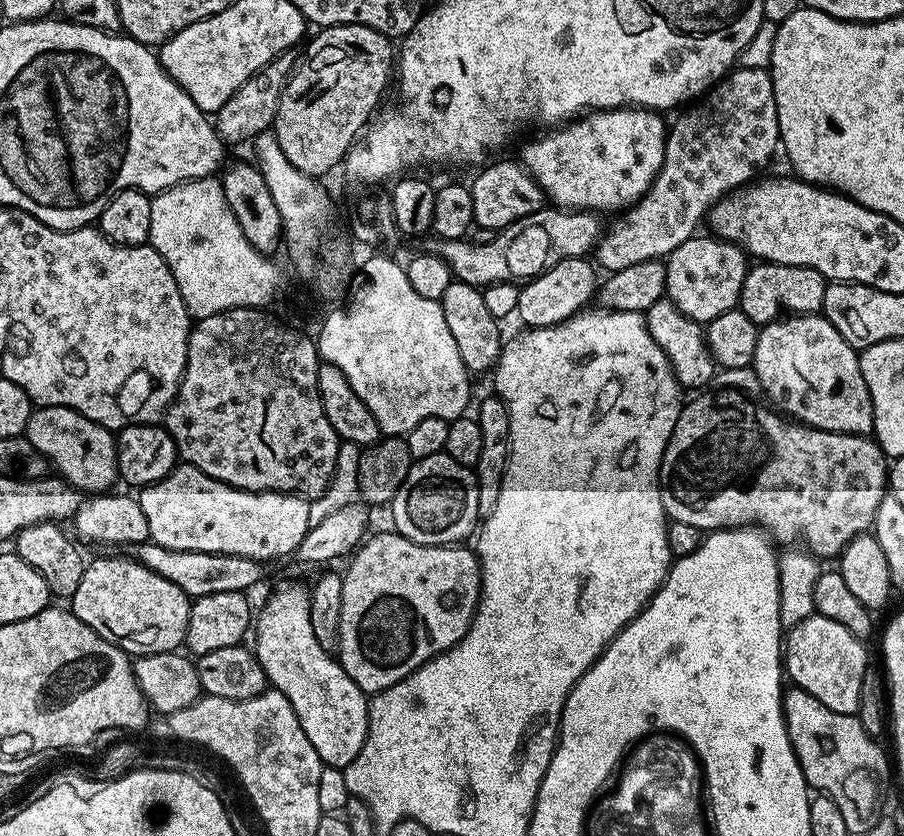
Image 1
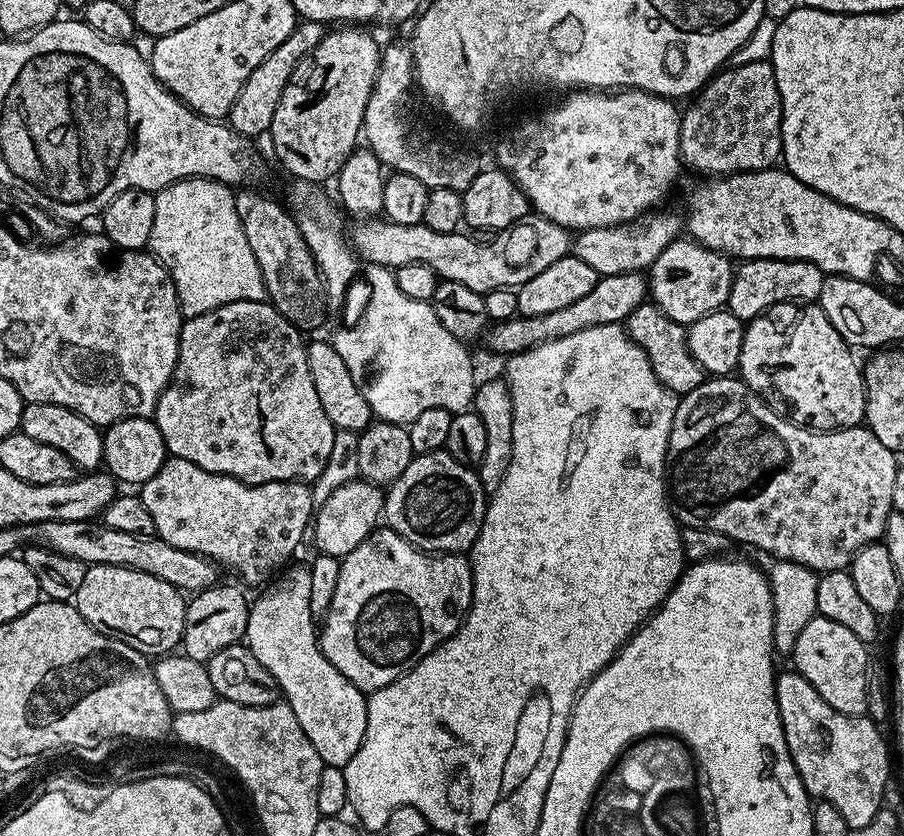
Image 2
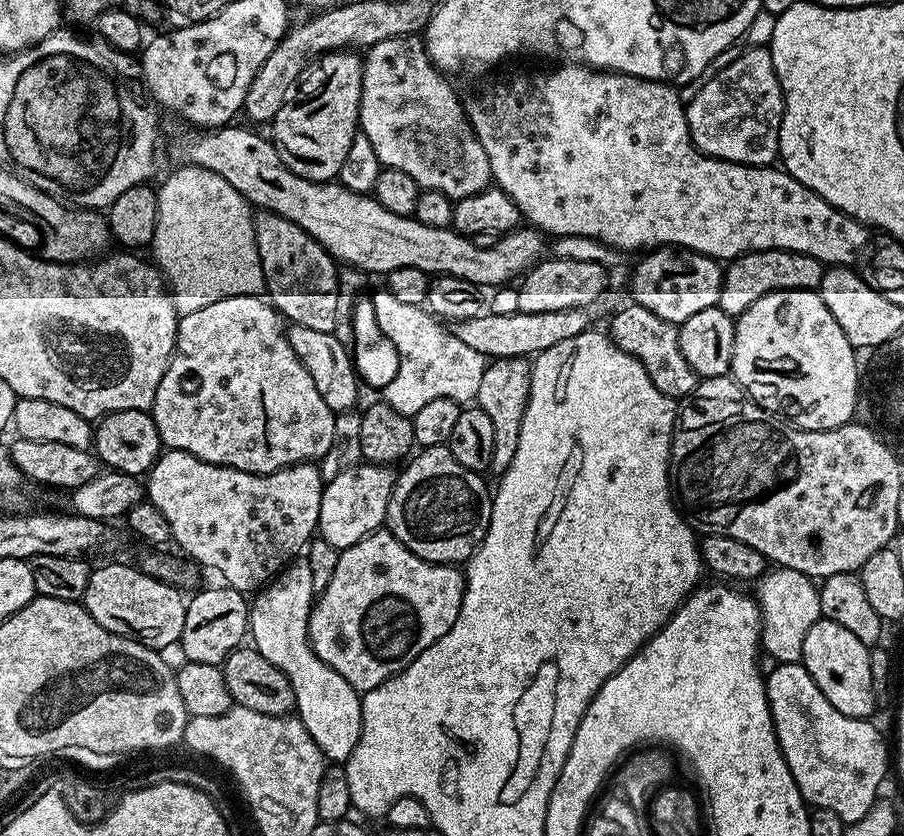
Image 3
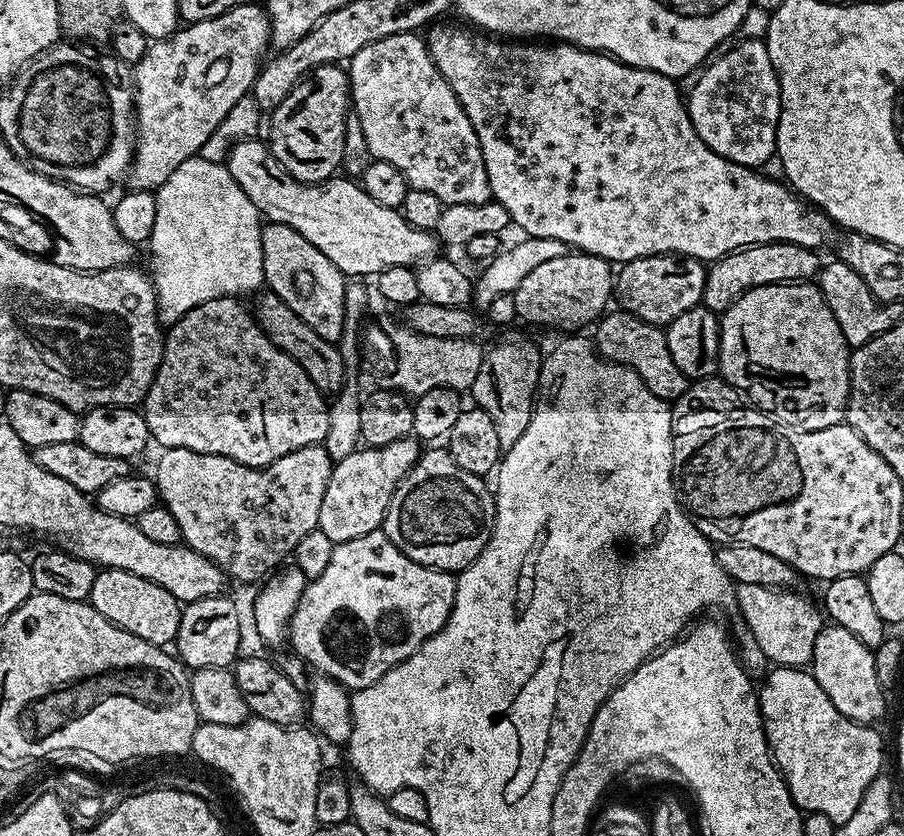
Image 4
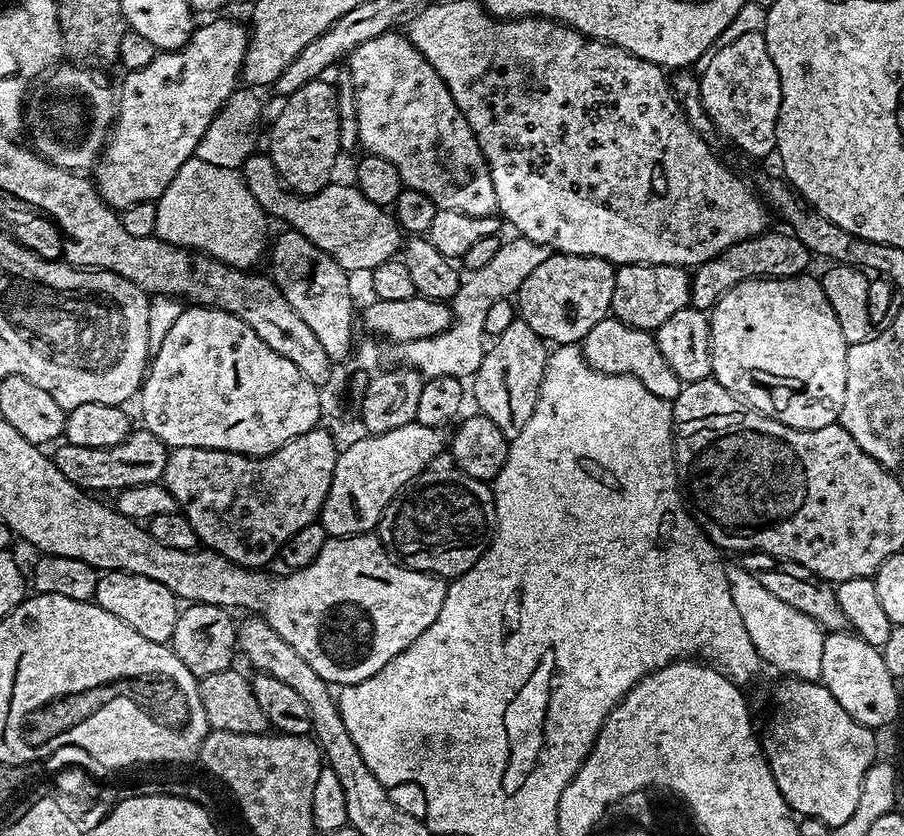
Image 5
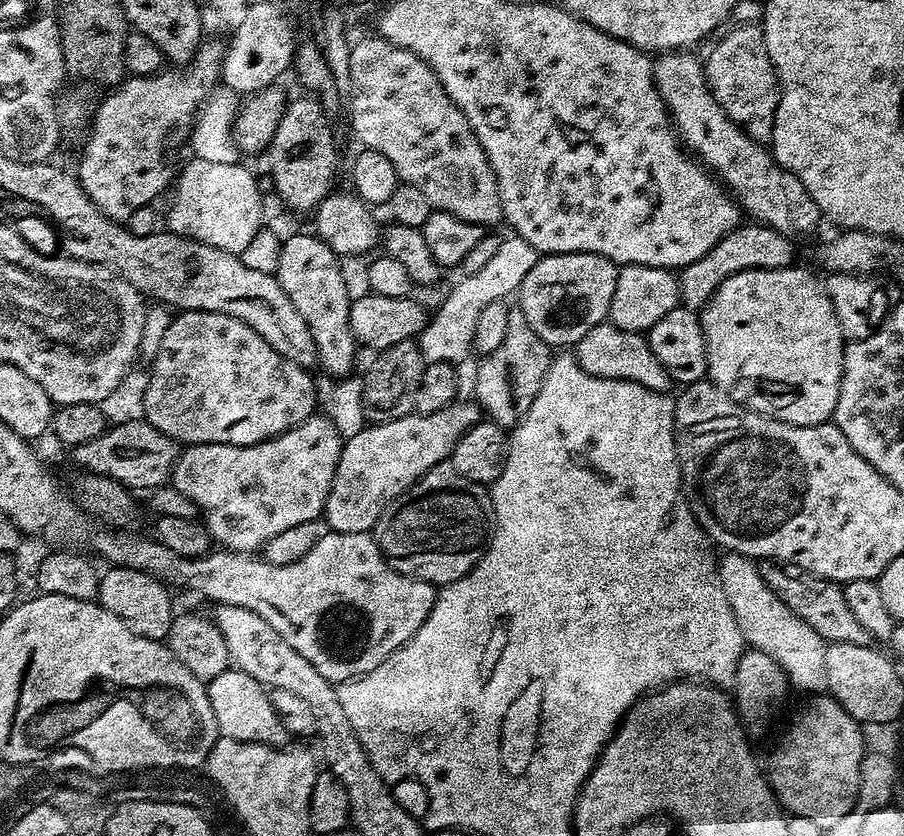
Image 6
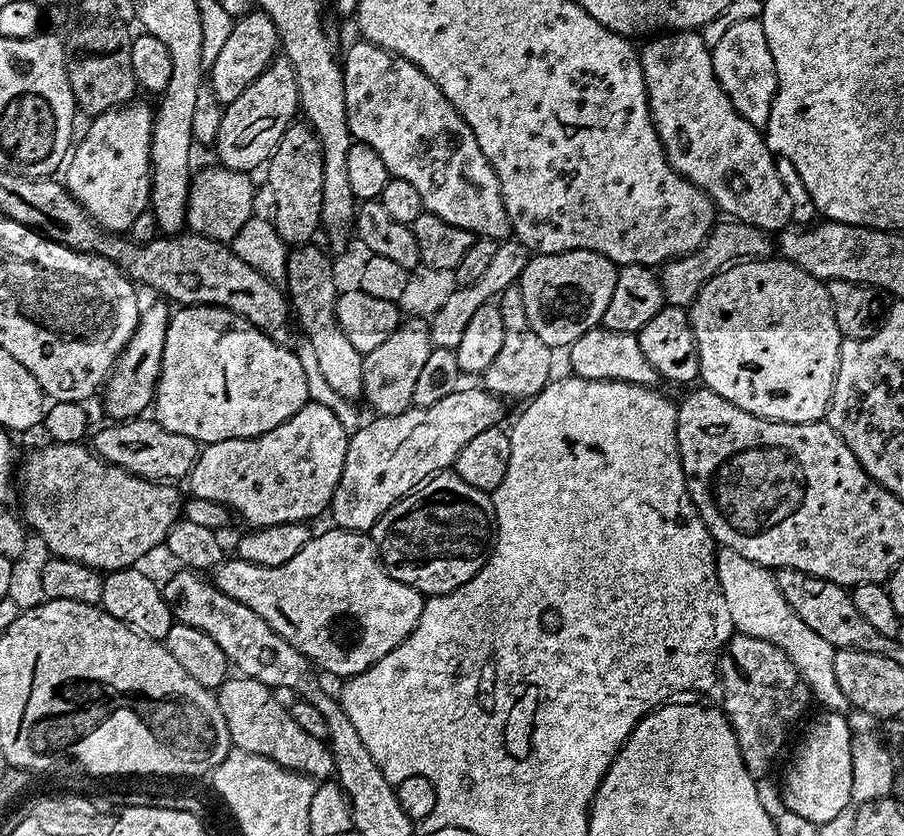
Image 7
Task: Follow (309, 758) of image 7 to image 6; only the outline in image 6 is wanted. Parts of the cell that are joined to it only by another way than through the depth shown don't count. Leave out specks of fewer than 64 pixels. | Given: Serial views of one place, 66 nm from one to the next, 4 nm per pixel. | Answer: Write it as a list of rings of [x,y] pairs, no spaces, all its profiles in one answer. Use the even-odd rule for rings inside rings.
[[[229,666],[218,678],[207,681],[210,707],[214,709],[214,718],[218,718],[218,730],[223,738],[234,738],[243,744],[269,744],[278,748],[289,743],[290,737],[282,718],[274,714],[269,689],[259,684],[250,674]]]

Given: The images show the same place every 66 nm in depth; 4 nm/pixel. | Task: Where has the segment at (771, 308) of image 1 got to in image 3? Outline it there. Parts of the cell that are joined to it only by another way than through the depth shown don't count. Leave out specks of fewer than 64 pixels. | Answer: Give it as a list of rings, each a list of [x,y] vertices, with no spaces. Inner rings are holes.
[[[773,248],[770,250],[762,250],[761,252],[743,252],[724,268],[724,281],[722,282],[720,293],[718,294],[718,307],[720,307],[727,316],[733,318],[741,316],[750,306],[754,306],[754,302],[758,302],[758,298],[762,298],[771,292],[777,292],[778,290],[819,289],[825,271],[825,265],[821,264],[818,258],[810,258],[810,254],[774,250]]]

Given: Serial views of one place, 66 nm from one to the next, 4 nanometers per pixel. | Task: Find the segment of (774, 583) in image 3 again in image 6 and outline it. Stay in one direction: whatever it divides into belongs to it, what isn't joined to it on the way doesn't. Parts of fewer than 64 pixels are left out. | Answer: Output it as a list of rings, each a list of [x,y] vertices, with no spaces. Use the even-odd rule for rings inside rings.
[[[725,551],[719,557],[718,567],[722,590],[734,618],[738,618],[738,630],[742,630],[744,643],[749,649],[770,654],[778,666],[788,675],[789,685],[793,689],[801,688],[807,694],[820,694],[828,687],[826,682],[826,641],[817,632],[810,630],[798,614],[794,614],[762,582],[760,570],[755,559],[741,552]]]

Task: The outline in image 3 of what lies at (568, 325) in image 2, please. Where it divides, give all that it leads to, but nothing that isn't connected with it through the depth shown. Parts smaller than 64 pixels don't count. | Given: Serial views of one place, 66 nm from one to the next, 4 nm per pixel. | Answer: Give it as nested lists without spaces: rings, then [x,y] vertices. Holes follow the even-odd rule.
[[[606,290],[598,294],[594,302],[581,308],[558,310],[546,314],[530,314],[522,311],[514,314],[494,314],[488,310],[474,318],[455,321],[450,331],[456,335],[458,342],[466,342],[470,350],[478,350],[478,354],[482,354],[489,361],[505,360],[515,356],[535,358],[538,353],[550,350],[550,346],[558,346],[558,342],[566,342],[566,338],[574,338],[578,334],[589,331],[595,325],[592,324],[595,320],[603,321],[605,317],[615,312],[617,307],[618,301],[615,294],[612,290]]]

